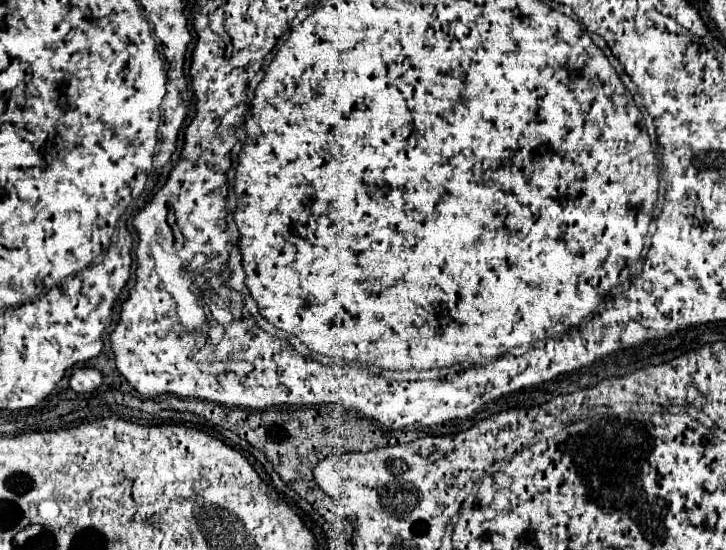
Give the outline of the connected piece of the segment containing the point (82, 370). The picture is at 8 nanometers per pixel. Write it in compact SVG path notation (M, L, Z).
M78 367L70 377L70 387L76 393L90 393L102 383L102 373L92 367Z

